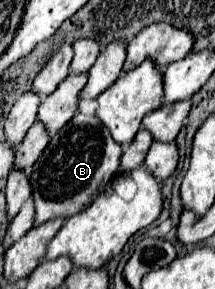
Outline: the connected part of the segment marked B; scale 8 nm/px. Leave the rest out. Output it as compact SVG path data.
M77 112L65 128L51 136L47 148L31 168L29 180L35 200L35 224L83 212L117 174L119 160L121 146L111 138L109 128L105 128L97 116Z

